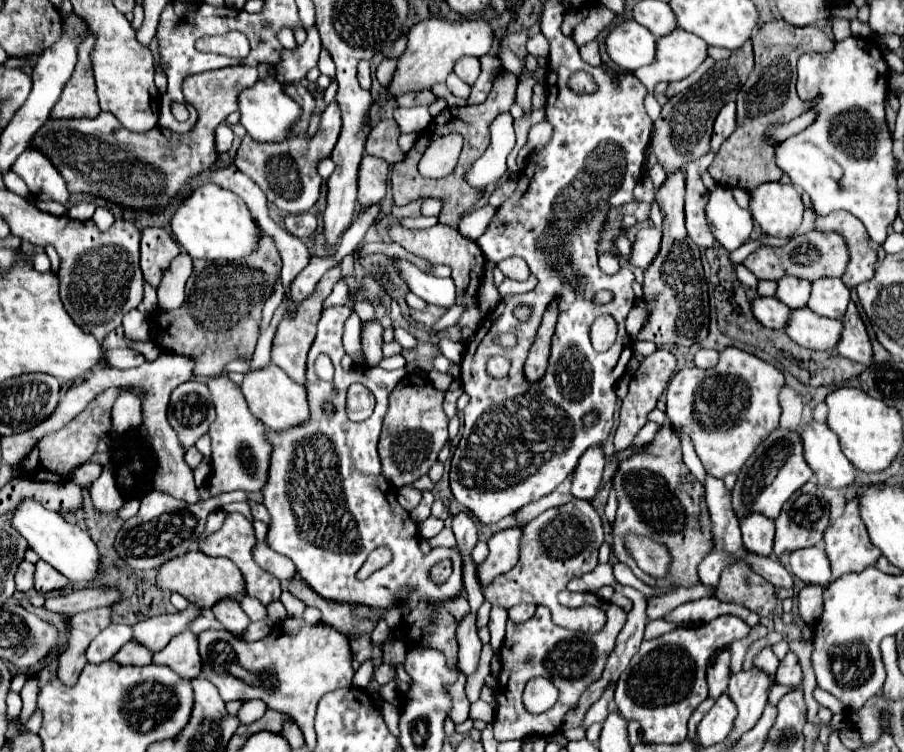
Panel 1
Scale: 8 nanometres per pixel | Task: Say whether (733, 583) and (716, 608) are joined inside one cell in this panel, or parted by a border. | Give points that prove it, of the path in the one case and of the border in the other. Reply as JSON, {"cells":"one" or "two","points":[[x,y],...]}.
{"cells":"two","points":[[715,596],[722,602],[739,604],[743,607],[747,607],[747,609],[750,609],[751,611],[758,613],[760,615],[760,618]]}

